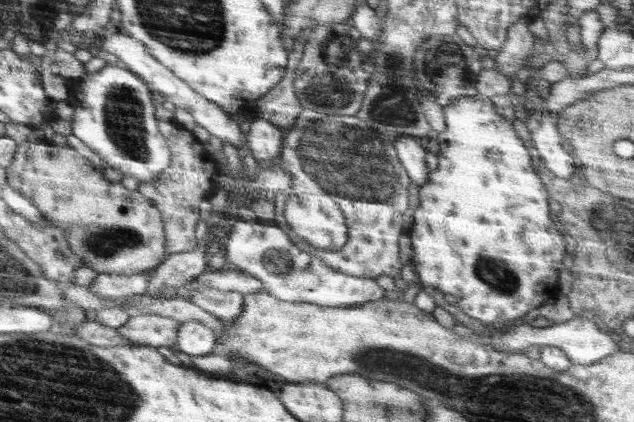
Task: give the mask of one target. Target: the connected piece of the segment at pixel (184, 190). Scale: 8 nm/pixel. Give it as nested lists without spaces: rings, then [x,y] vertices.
[[[158,120],[158,129],[164,135],[171,151],[170,167],[162,171],[162,175],[150,184],[138,184],[137,188],[144,197],[153,202],[160,211],[165,237],[166,256],[193,251],[199,241],[195,237],[195,230],[200,217],[198,216],[199,204],[203,199],[209,199],[218,187],[219,166],[212,153],[205,145],[195,139],[190,130],[182,129],[178,122],[174,123]]]

